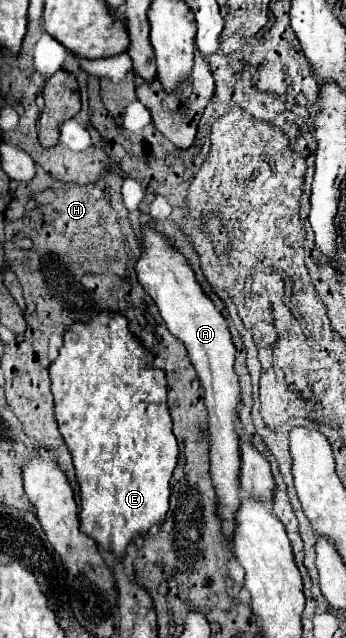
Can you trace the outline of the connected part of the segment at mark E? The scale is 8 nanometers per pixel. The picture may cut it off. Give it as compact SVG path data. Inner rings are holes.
M100 312L88 322L76 322L68 332L64 334L64 344L58 352L58 358L50 364L50 380L52 380L52 394L54 394L54 410L56 410L56 420L58 428L64 436L64 442L72 454L74 468L76 468L76 478L82 490L82 510L80 510L80 522L82 522L82 532L88 534L98 542L102 550L110 550L114 556L126 556L128 544L138 536L150 532L154 526L160 526L166 518L168 512L168 498L170 498L170 478L178 462L178 444L172 434L172 418L168 414L168 404L166 404L166 376L162 370L154 368L154 356L132 336L128 330L126 316L120 312Z

